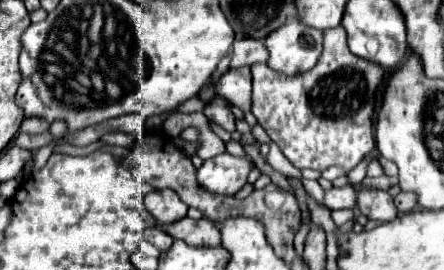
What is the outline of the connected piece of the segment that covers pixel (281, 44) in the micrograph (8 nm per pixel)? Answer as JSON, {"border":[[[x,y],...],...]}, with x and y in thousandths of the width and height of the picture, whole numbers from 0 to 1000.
{"border":[[[662,67],[599,141],[599,178],[608,193],[608,252],[640,274],[671,274],[716,230],[725,200],[725,111]]]}

